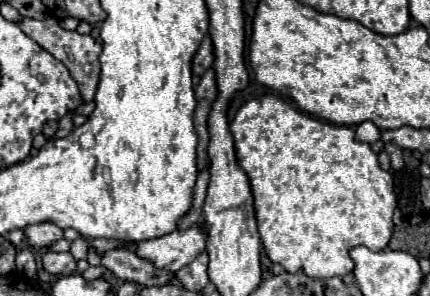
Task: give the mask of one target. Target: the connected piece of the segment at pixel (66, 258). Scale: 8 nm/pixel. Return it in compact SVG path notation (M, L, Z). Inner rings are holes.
M48 250L44 254L42 262L44 262L44 270L50 272L50 274L68 276L68 274L76 272L76 260L70 252L52 252L52 250Z

